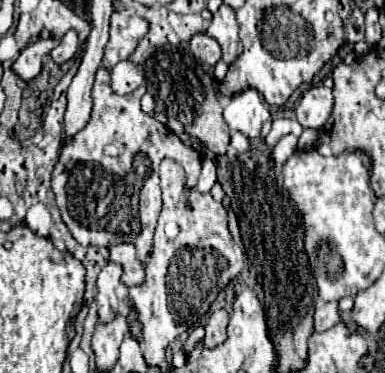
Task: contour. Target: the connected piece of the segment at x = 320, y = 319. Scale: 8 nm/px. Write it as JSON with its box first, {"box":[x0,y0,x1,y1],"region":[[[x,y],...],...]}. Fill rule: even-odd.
{"box":[314,302,340,332],"region":[[[326,302],[326,304],[320,304],[316,308],[316,314],[314,314],[314,330],[322,332],[322,330],[328,330],[328,328],[336,326],[338,322],[340,322],[338,302]]]}

